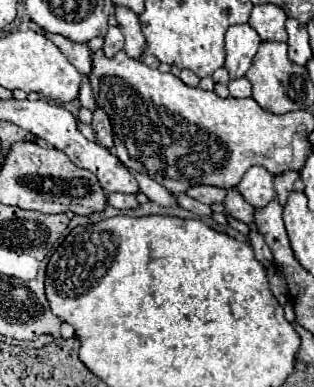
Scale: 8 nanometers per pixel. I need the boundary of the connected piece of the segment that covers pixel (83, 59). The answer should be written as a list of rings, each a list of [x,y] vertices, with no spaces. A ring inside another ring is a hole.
[[[45,34],[45,36],[65,54],[65,58],[79,70],[81,76],[89,76],[89,72],[93,70],[93,62],[91,62],[91,52],[87,44],[77,44],[77,42],[65,40],[63,36],[53,36],[53,34]]]

